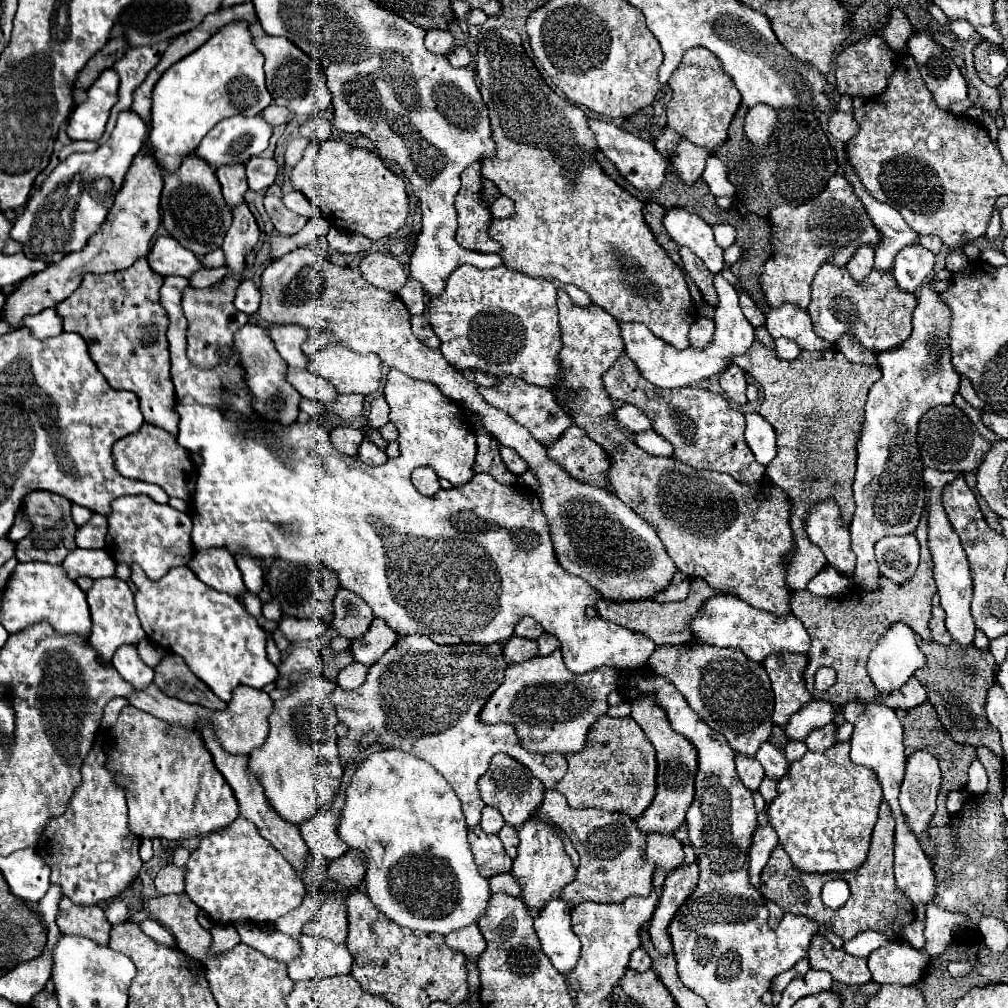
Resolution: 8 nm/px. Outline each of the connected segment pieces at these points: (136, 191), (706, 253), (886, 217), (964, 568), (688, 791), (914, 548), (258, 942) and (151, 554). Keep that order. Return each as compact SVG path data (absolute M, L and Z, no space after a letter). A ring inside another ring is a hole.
M143 148L137 158L133 160L133 166L129 168L129 174L125 176L125 182L121 190L117 192L117 198L109 210L109 218L105 218L105 226L89 238L89 246L85 250L79 250L77 254L67 254L61 262L47 266L47 270L33 274L33 278L23 280L5 300L3 316L11 326L19 326L25 316L37 314L45 308L55 308L59 302L69 298L75 288L81 284L81 278L85 274L105 274L105 272L117 272L129 268L137 258L149 254L149 242L159 226L159 198L163 190L163 176L153 158L149 156L149 150Z
M671 208L667 210L663 224L669 238L675 244L691 248L713 274L721 272L723 268L721 248L717 248L713 240L713 228L705 220L683 208Z
M847 164L845 178L853 184L855 194L861 198L861 202L865 204L873 224L881 232L881 242L875 248L875 270L877 272L891 272L893 270L893 258L897 256L897 250L911 246L911 244L917 244L917 236L913 234L913 230L909 230L907 222L901 218L901 214L893 206L877 202L861 186L859 178L855 176L855 172L849 164Z
M925 468L923 470L923 480L929 486L929 550L933 554L933 576L937 582L937 592L941 596L941 606L947 614L947 630L951 634L953 640L957 640L959 644L971 644L973 642L973 632L975 632L975 624L969 612L969 604L971 604L971 576L969 576L969 562L965 556L965 550L959 542L957 532L953 530L945 508L941 506L941 492L943 488L953 482L959 474L957 472L939 472L935 468Z
M645 664L637 670L623 670L619 672L619 682L617 682L617 690L621 692L621 696L631 704L631 718L643 728L643 732L647 734L649 742L655 746L657 750L657 764L659 764L659 772L657 772L657 794L651 802L651 806L635 820L637 828L641 830L641 834L673 834L677 830L677 826L681 826L685 822L685 812L691 806L693 800L693 784L695 784L695 776L697 776L697 750L693 750L693 744L689 742L689 738L677 734L669 720L667 714L663 712L663 708L645 694L637 694L639 690L637 680L639 678L649 678L653 676L653 670Z
M913 534L887 536L875 544L875 556L883 576L893 582L905 582L919 564L919 542Z
M235 924L241 942L249 944L251 948L257 948L259 952L263 952L265 956L279 960L279 962L291 962L293 958L297 958L297 954L301 954L301 946L297 946L297 938L289 936L289 934L281 934L279 930L275 932L263 932L257 926L249 926L249 924Z
M121 496L113 502L111 506L111 514L107 516L107 536L105 536L105 550L113 554L115 562L125 562L125 564L133 564L137 562L145 574L151 580L159 580L161 576L165 576L171 568L175 566L183 566L193 558L193 546L191 546L191 516L185 512L179 512L175 508L171 508L169 504L159 504L153 502L149 496ZM135 554L141 554L141 560L135 560Z

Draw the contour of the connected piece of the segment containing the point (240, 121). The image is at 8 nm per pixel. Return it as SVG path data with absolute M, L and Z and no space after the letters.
M231 116L231 118L221 120L217 126L213 126L209 130L209 134L197 146L195 154L197 154L197 158L203 158L209 166L213 166L213 170L217 170L221 166L245 164L249 158L259 156L267 148L269 138L271 138L271 126L261 116L253 116L253 118Z

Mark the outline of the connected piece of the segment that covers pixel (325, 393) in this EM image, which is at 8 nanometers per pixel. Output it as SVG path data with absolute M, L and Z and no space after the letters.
M289 368L287 372L287 380L299 388L299 392L305 398L311 400L319 400L325 404L333 404L337 400L337 390L333 388L333 384L329 384L327 380L323 380L319 374L313 374L309 370L297 370L297 368Z

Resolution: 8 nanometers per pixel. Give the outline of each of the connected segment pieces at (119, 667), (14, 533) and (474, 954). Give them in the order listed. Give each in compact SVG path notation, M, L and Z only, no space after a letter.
M121 646L113 656L113 666L137 692L145 690L153 682L153 668L141 662L135 646Z
M19 512L17 514L17 518L15 518L15 524L13 524L13 528L9 530L9 534L7 534L7 538L11 540L11 542L19 542L21 538L25 538L25 534L29 534L29 522L27 522L27 518L25 518L25 514L23 512Z
M477 924L465 926L465 930L455 930L453 934L445 936L447 946L453 950L459 950L467 958L467 984L469 984L469 996L475 996L479 990L479 968L477 958L485 950L485 938L479 932Z

